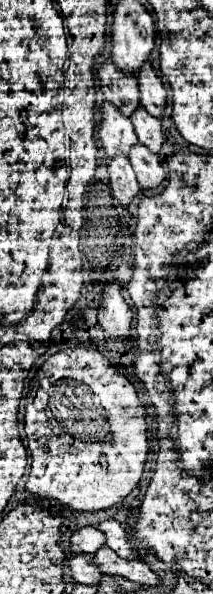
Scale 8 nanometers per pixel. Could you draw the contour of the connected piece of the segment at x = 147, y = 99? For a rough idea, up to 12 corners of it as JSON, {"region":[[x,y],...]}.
{"region":[[151,64],[139,74],[141,106],[161,118],[167,92]]}

